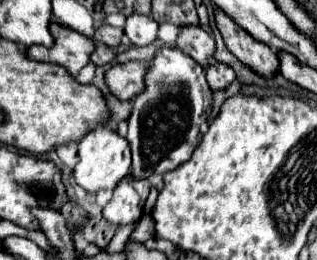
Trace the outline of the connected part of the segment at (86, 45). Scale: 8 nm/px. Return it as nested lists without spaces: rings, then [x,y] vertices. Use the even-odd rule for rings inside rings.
[[[51,23],[49,27],[51,35],[53,35],[53,47],[31,47],[27,49],[27,59],[33,61],[43,61],[43,63],[55,63],[65,67],[71,75],[77,75],[91,57],[91,51],[95,49],[93,41],[73,29],[61,27],[57,23]],[[31,51],[31,53],[29,53]]]

